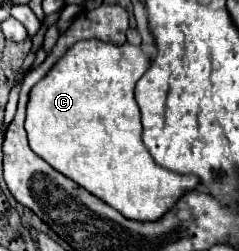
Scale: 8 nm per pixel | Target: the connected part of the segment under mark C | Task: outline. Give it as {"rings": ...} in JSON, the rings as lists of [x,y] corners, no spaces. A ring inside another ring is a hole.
{"rings":[[[78,41],[52,67],[52,71],[30,91],[26,113],[26,133],[34,153],[38,153],[54,169],[76,181],[80,187],[84,187],[98,199],[106,201],[118,211],[124,211],[126,217],[138,221],[156,221],[178,201],[178,197],[198,187],[198,177],[178,175],[160,167],[140,139],[142,123],[140,109],[134,101],[134,85],[148,67],[148,55],[142,53],[140,47],[134,47],[130,43],[118,47],[102,41]],[[126,199],[134,203],[132,209],[122,207]]]}

